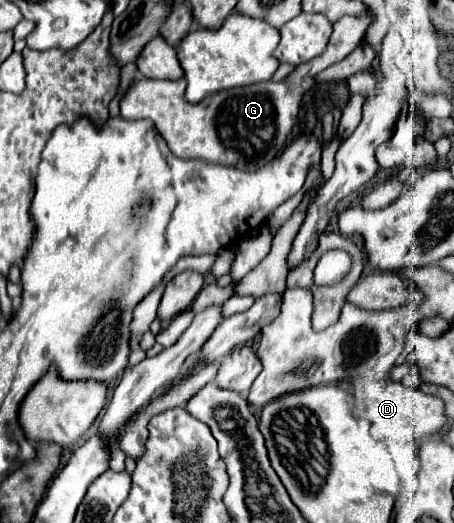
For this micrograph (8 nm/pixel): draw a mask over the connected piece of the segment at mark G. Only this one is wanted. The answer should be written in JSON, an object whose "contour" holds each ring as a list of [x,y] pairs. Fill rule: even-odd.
{"contour":[[[343,17],[333,25],[327,49],[309,63],[297,65],[295,71],[283,81],[265,81],[247,87],[235,87],[209,95],[199,103],[187,103],[183,95],[183,81],[161,79],[135,79],[119,101],[123,119],[151,119],[155,129],[167,141],[169,149],[183,159],[205,159],[209,163],[221,163],[253,171],[261,167],[283,147],[291,137],[291,129],[297,123],[299,103],[307,91],[315,85],[315,75],[329,65],[347,57],[365,37],[371,21],[367,17]]]}

